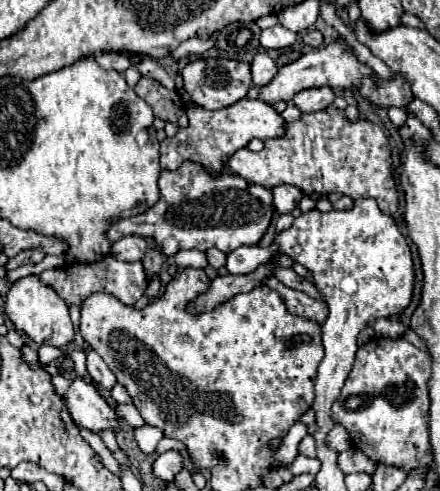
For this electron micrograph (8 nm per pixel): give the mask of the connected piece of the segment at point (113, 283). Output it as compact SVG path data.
M106 255L104 259L96 263L74 263L70 267L60 267L60 269L48 269L40 275L40 281L48 287L52 287L68 305L78 305L86 295L94 291L106 291L118 297L126 305L134 305L146 291L148 287L148 277L144 273L142 261L134 263L124 263L116 261L112 255Z

